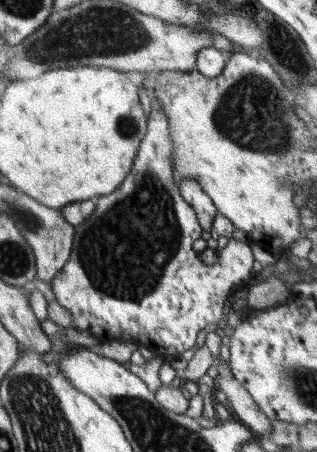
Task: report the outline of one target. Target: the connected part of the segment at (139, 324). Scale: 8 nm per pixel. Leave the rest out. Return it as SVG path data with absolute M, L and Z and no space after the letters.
M152 103L151 114L148 118L147 134L143 136L139 150L133 162L133 168L127 175L127 178L121 183L115 191L109 195L103 195L95 199L96 208L93 213L85 220L85 227L83 224L80 227L74 228L75 238L72 245L72 251L67 263L61 268L61 271L52 279L51 287L56 296L57 303L63 306L69 314L72 315L71 327L77 328L82 332L89 332L95 337L100 338L101 341L129 341L136 342L141 346L148 347L155 356L162 357L166 362L177 360L180 354L187 349L196 349L201 342L202 335L208 329L219 325L219 321L223 319L225 313L225 303L227 303L227 296L232 291L234 285L241 285L243 279L247 279L254 275L253 263L255 263L253 253L251 251L250 242L243 243L237 239L229 239L229 243L224 249L218 252L218 262L212 265L206 265L200 257L200 253L193 249L193 242L199 238L206 237L204 229L198 220L196 209L191 207L178 188L178 180L173 175L173 163L171 163L171 137L169 137L169 129L167 129L167 115L163 111L161 104Z

